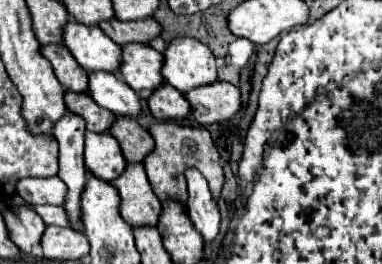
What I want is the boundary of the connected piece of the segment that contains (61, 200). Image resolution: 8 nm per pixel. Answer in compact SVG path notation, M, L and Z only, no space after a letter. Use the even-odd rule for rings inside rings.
M59 177L51 179L21 179L17 193L31 205L65 205L67 185Z

